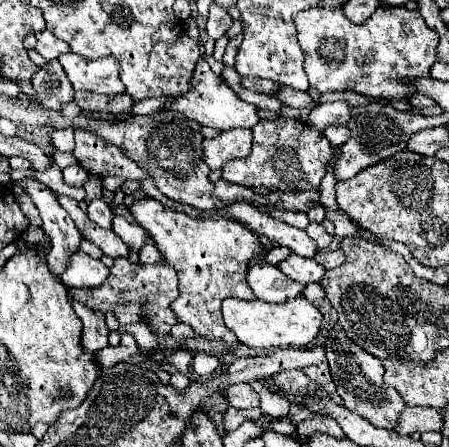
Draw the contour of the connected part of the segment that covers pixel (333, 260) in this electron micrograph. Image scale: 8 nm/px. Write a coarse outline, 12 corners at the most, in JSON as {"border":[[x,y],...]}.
{"border":[[341,249],[317,251],[315,261],[333,269],[345,261]]}

